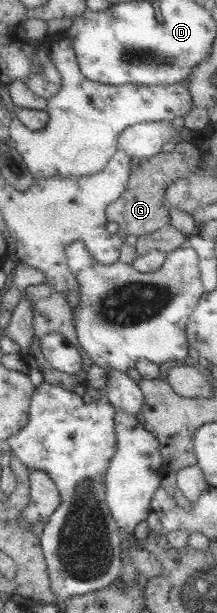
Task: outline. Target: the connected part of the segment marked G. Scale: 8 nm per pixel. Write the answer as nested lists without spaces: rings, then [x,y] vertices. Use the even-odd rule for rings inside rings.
[[[176,142],[173,151],[158,152],[152,157],[142,159],[137,166],[130,168],[130,175],[126,189],[120,197],[108,204],[105,209],[105,218],[118,225],[117,229],[127,235],[136,237],[152,233],[168,225],[169,210],[164,201],[164,192],[171,183],[183,179],[190,172],[197,171],[201,153],[195,143]]]

